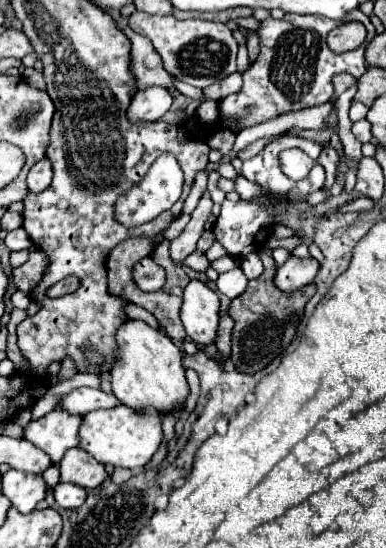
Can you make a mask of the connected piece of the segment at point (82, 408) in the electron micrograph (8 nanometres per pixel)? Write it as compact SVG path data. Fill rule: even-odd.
M77 388L61 398L59 408L71 412L71 414L87 414L91 410L99 408L115 408L121 402L115 398L115 394L105 394L101 388Z

